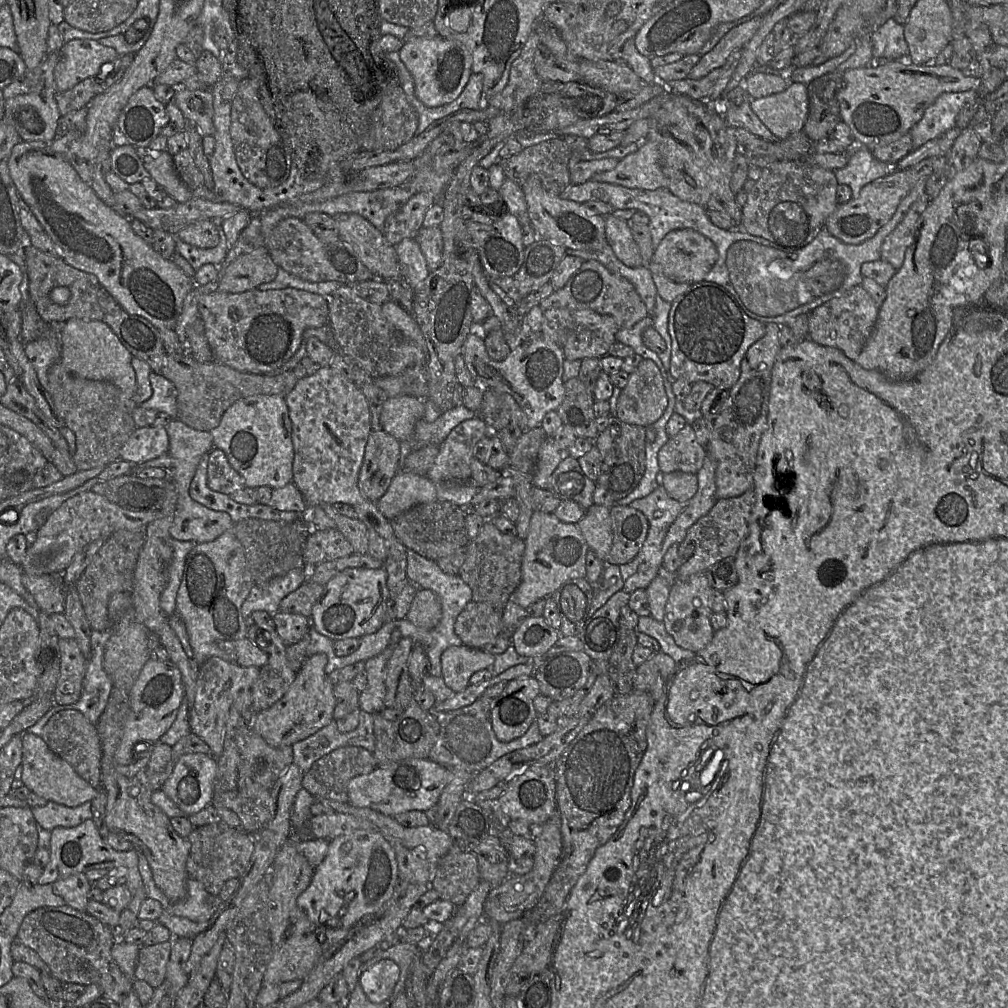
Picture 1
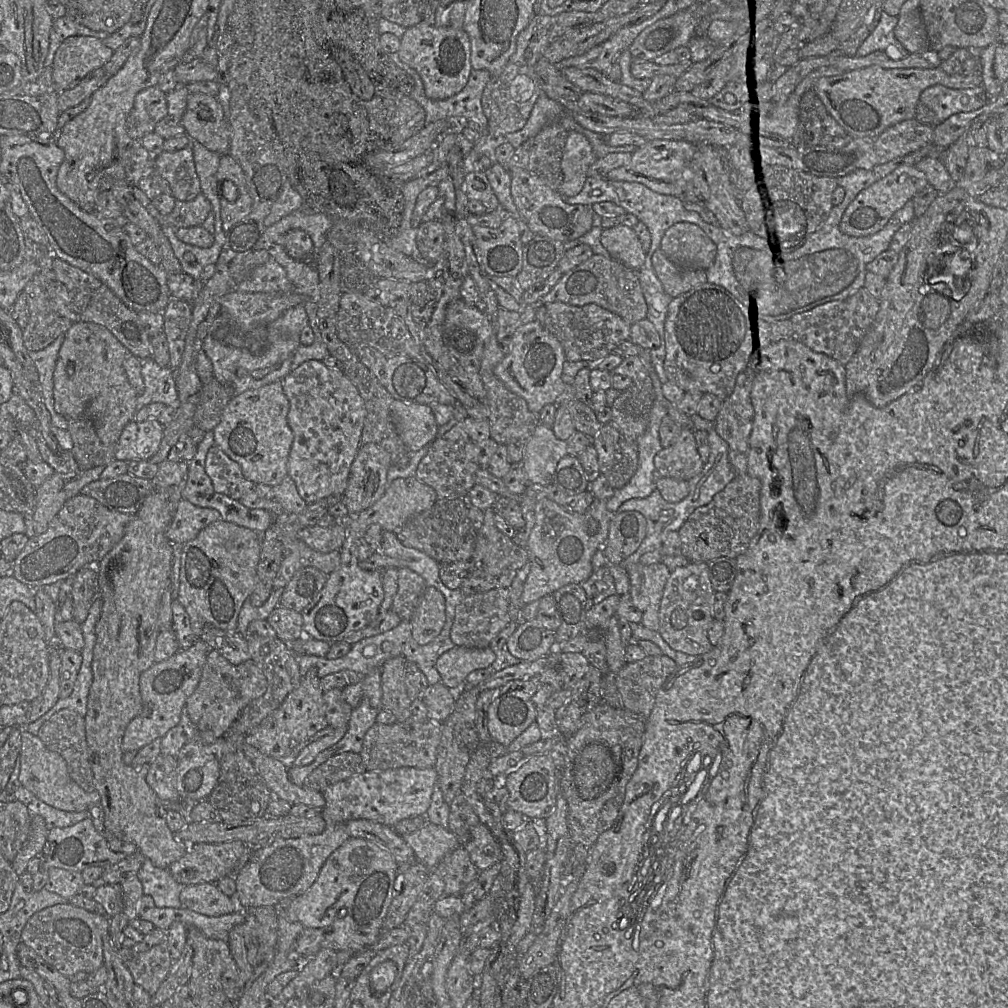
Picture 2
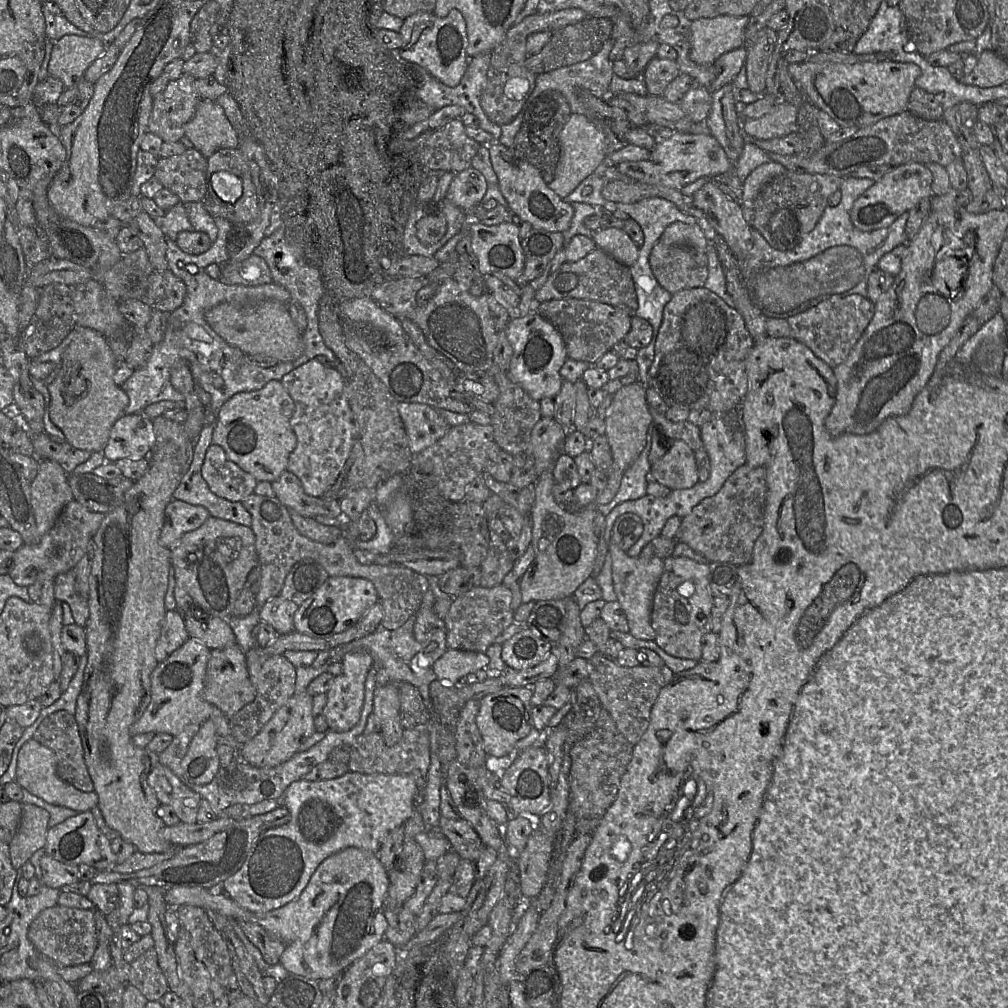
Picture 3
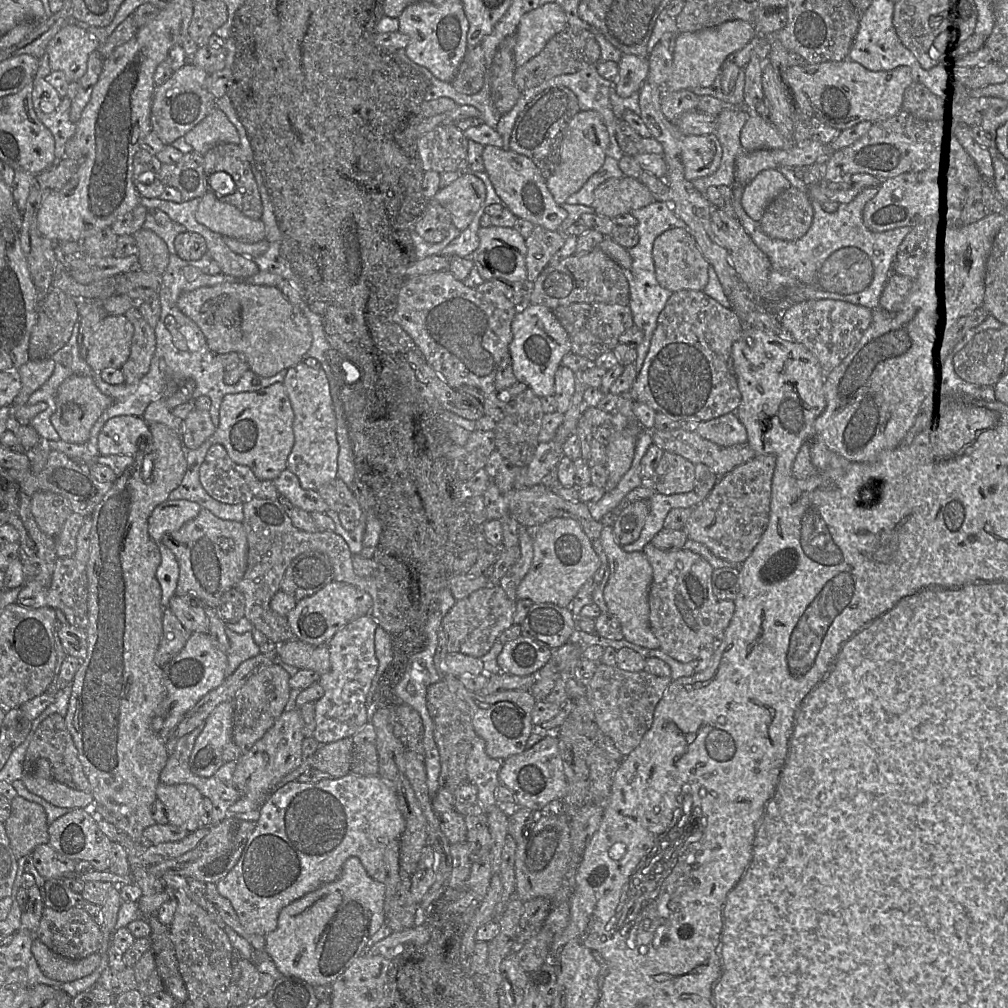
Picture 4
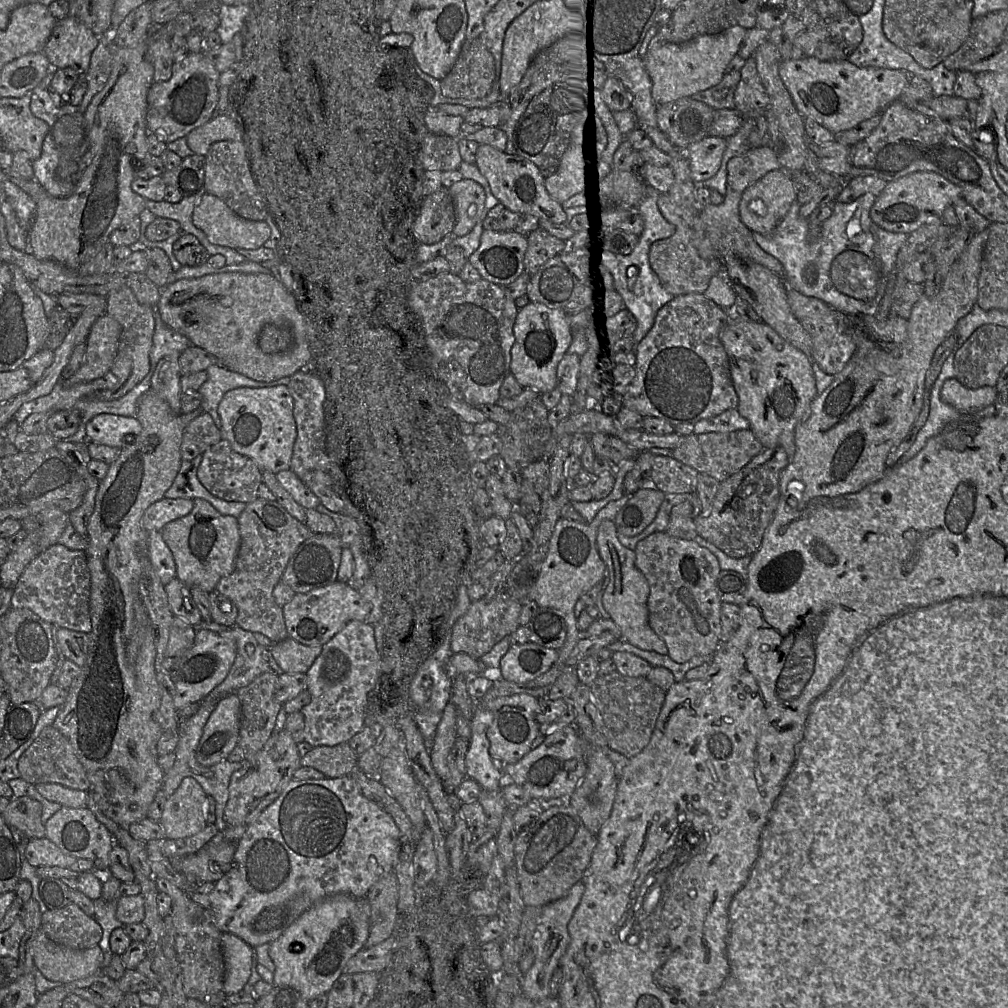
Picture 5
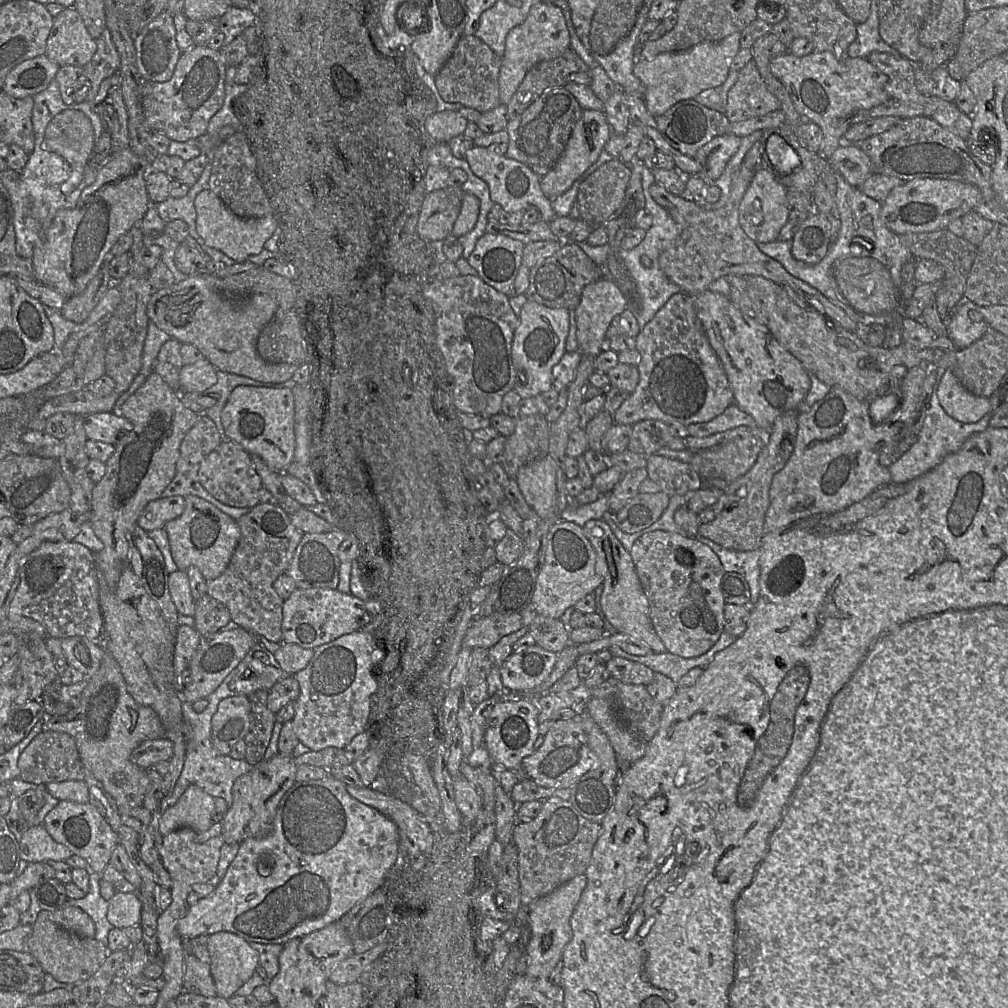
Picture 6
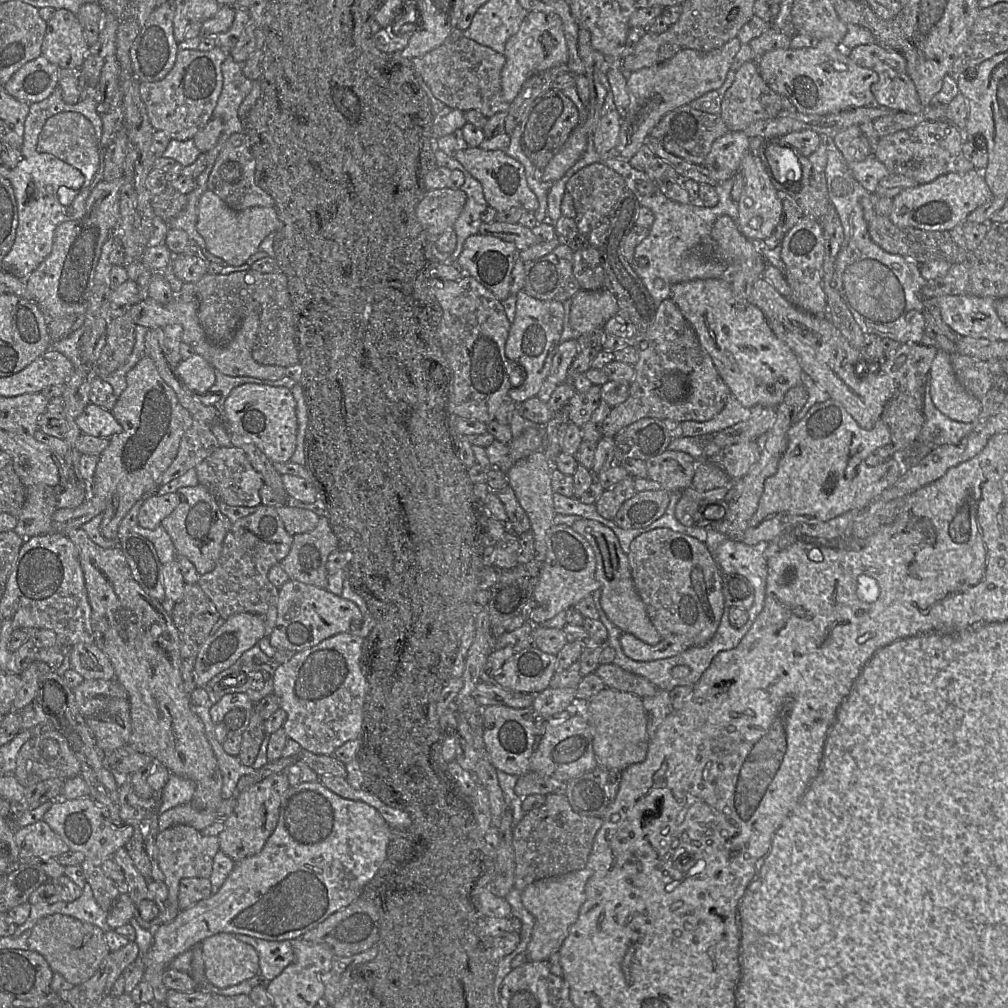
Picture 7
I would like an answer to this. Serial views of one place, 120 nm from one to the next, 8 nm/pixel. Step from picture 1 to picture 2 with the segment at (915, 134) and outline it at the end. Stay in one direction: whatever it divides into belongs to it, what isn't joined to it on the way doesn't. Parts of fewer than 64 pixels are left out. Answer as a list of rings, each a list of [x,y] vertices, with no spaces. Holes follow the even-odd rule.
[[[937,84],[926,88],[920,95],[920,101],[935,113],[941,123],[955,113],[979,109],[988,102],[988,97],[982,85],[953,89]]]

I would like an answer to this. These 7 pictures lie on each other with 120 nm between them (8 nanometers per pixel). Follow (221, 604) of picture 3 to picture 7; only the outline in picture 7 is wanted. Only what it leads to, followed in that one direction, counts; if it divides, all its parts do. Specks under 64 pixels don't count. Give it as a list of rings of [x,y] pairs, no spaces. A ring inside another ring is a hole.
[[[203,485],[182,487],[176,493],[179,503],[175,510],[162,520],[161,525],[170,535],[177,555],[188,558],[201,576],[216,567],[224,538],[232,523],[221,513],[218,501]]]

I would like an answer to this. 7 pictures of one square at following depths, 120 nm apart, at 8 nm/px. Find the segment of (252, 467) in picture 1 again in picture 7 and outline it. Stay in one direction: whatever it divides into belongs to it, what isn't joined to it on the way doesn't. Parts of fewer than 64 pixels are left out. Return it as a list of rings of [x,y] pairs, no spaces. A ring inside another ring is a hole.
[[[246,383],[235,387],[224,402],[223,423],[227,432],[234,431],[251,440],[272,463],[290,462],[296,450],[298,419],[292,391],[285,387]]]

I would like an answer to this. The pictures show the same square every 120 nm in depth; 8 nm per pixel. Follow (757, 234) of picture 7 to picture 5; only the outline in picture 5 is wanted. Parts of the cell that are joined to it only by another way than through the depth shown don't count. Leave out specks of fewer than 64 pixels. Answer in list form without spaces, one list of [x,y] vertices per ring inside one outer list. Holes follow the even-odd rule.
[[[708,135],[686,149],[691,177],[695,183],[702,184],[717,173],[726,146],[727,138]],[[783,168],[772,170],[744,191],[739,212],[751,230],[771,235],[796,200],[794,183]]]

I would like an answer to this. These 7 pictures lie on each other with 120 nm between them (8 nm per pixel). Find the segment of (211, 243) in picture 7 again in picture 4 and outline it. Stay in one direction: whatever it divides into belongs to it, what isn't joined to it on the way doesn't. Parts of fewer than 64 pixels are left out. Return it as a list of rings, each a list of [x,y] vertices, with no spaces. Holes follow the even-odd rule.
[[[207,191],[195,213],[196,220],[222,236],[248,243],[259,242],[266,237],[265,224],[261,219],[251,219],[235,206],[221,201]]]

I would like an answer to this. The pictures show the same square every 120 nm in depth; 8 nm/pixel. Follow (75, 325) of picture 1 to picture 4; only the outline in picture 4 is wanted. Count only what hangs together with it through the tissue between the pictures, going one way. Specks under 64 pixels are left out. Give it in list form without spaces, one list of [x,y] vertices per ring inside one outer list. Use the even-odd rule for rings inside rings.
[[[72,375],[60,384],[55,401],[56,410],[50,417],[51,424],[61,440],[74,444],[82,444],[89,439],[93,425],[113,403],[98,389],[92,377],[79,375]]]

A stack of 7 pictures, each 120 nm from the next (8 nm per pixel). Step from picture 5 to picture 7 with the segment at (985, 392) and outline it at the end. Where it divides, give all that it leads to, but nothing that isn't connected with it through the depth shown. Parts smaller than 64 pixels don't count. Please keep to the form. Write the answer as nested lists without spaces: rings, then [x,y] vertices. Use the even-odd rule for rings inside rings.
[[[940,349],[929,370],[930,396],[936,406],[949,419],[970,423],[981,412],[981,401],[967,392],[958,382],[950,354]]]

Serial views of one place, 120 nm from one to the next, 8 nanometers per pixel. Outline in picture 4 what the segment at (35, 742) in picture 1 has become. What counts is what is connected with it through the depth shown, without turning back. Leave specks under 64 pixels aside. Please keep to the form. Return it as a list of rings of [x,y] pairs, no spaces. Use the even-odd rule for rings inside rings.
[[[40,758],[31,765],[22,778],[25,787],[48,803],[61,808],[91,808],[91,792],[78,791],[52,778],[50,762]]]

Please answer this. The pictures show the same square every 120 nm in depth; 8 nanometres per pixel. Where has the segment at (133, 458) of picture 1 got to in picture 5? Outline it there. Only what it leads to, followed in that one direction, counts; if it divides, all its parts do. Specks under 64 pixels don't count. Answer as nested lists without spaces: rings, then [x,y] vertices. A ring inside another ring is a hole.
[[[99,414],[86,424],[88,443],[90,441],[121,449],[130,438],[140,434],[142,425],[136,417],[113,414]]]

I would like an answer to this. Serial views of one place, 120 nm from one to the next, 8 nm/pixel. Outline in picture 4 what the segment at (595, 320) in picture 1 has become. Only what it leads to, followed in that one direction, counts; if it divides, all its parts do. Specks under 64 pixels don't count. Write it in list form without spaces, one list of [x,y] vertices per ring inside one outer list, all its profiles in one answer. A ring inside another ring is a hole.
[[[574,303],[552,310],[568,334],[571,352],[594,362],[603,353],[613,351],[619,337],[634,325],[629,306],[606,303]]]

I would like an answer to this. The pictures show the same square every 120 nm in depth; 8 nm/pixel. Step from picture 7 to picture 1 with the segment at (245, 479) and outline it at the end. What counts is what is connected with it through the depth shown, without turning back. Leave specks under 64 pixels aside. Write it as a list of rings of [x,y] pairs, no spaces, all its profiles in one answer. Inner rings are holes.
[[[216,447],[209,452],[207,485],[211,490],[226,495],[246,487],[242,476],[231,467],[226,454]]]

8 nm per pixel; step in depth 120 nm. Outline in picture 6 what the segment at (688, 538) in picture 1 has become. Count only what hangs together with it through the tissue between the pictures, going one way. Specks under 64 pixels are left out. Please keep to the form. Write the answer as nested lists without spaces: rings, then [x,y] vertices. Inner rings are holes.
[[[793,409],[776,418],[771,429],[765,435],[765,445],[753,466],[744,475],[727,485],[723,490],[723,509],[711,522],[699,524],[698,534],[729,550],[750,551],[760,548],[764,534],[765,514],[770,503],[771,481],[774,474],[785,466],[793,452],[798,413],[799,410]]]

